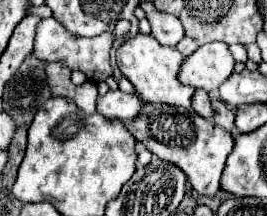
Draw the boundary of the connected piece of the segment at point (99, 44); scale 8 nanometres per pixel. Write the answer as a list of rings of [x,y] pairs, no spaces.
[[[53,17],[49,19],[43,19],[39,25],[37,25],[37,37],[35,37],[35,55],[47,63],[63,63],[65,67],[69,67],[71,71],[79,69],[87,75],[89,81],[93,83],[99,83],[99,81],[105,81],[107,77],[113,75],[111,71],[111,61],[109,61],[109,53],[111,53],[111,47],[113,47],[113,41],[119,37],[125,37],[129,31],[129,21],[121,19],[115,27],[113,33],[101,33],[97,37],[75,37],[71,33],[65,33],[63,25],[59,25]]]

